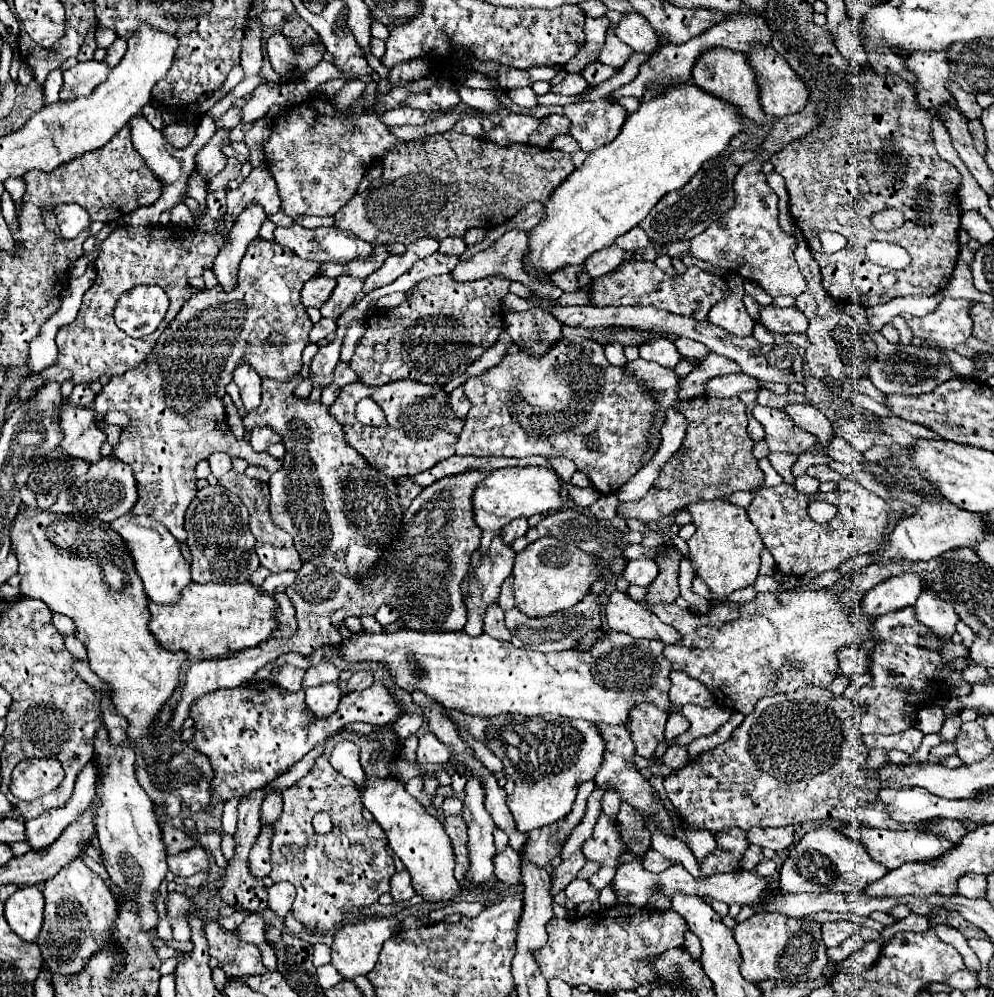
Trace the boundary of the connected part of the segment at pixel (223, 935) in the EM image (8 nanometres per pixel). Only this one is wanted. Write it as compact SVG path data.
M209 917L205 921L205 935L209 943L209 955L219 961L219 967L227 975L261 975L267 969L261 963L261 953L255 945L243 943L235 931L223 931L217 919Z

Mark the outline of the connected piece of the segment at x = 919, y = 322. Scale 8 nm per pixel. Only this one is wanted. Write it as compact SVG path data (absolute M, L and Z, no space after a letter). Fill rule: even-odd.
M941 299L937 309L925 317L915 317L909 313L903 313L901 317L907 321L911 331L917 337L933 339L935 343L941 343L949 349L953 349L957 343L965 343L967 337L971 337L973 321L969 317L971 301L967 299Z

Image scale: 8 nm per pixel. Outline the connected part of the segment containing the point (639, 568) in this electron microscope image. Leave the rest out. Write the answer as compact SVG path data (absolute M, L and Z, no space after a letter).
M637 559L637 561L629 561L625 571L623 571L623 577L631 583L631 585L643 585L647 587L655 575L659 573L655 561L651 559Z

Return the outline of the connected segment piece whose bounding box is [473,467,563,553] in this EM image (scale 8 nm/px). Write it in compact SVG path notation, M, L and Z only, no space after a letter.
M509 467L487 473L487 477L473 491L473 515L475 523L483 531L481 551L487 553L491 539L513 519L531 517L535 513L547 515L549 511L559 511L563 505L559 495L559 477L555 471L545 467Z

